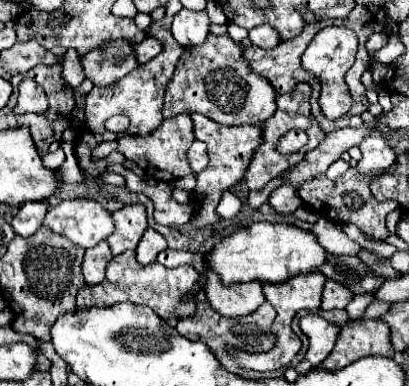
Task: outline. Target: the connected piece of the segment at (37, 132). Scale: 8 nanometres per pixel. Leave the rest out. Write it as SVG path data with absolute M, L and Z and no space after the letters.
M34 66L30 72L26 72L22 78L32 78L42 90L46 92L48 98L48 110L42 114L24 114L16 116L16 126L30 126L30 134L34 144L38 146L38 152L44 154L48 152L48 146L52 140L62 140L62 132L70 126L70 114L74 110L74 90L62 80L62 66Z

